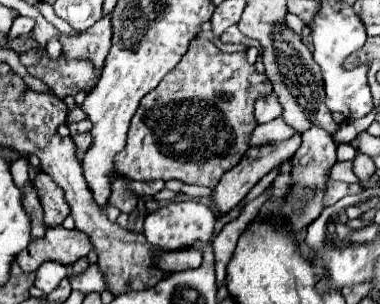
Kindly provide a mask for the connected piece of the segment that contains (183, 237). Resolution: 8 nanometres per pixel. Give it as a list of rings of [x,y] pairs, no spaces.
[[[176,200],[170,202],[168,206],[152,212],[146,216],[144,220],[144,236],[148,238],[150,244],[162,248],[162,250],[182,250],[192,246],[194,240],[202,240],[202,242],[210,242],[210,238],[214,236],[214,228],[216,228],[218,216],[212,212],[212,208],[198,204],[194,200]]]

